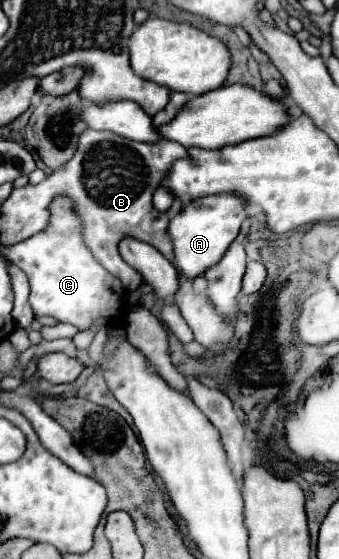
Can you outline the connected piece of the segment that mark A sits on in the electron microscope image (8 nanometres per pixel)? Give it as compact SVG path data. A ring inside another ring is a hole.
M232 194L204 196L186 204L180 214L176 214L168 224L168 236L172 240L174 266L178 268L178 274L182 278L194 280L196 276L202 276L208 268L212 268L238 236L244 218L244 204L238 196Z

